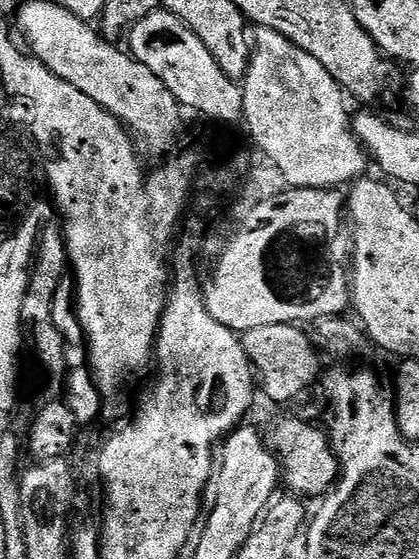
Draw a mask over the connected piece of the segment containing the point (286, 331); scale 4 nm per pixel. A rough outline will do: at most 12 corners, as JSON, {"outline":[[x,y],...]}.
{"outline":[[297,325],[241,337],[259,389],[285,405],[322,376]]}

